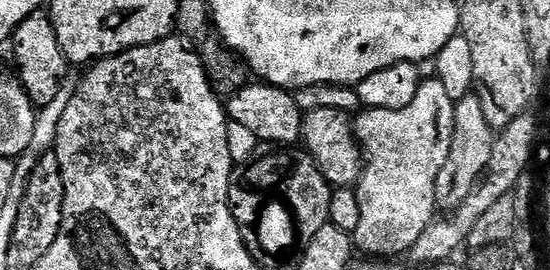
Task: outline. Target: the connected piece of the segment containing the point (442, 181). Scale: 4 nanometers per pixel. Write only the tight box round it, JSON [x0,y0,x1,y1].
[435,95,496,211]

